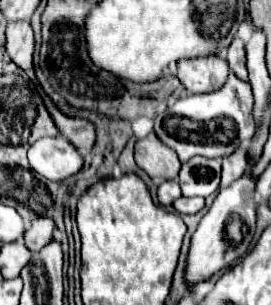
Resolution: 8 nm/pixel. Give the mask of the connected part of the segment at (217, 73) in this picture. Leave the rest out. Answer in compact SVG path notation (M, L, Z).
M218 55L178 61L178 79L190 93L212 93L228 79L230 67Z

